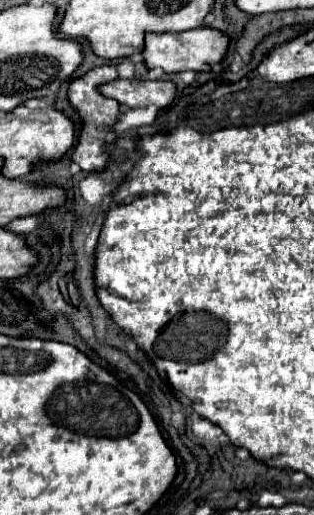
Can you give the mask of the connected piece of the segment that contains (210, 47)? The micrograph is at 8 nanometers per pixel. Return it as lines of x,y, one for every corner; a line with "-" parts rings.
199,27
191,31
181,33
163,33
163,35
147,35
145,39
145,65
149,69
161,67
165,73
181,73
181,71
211,71
213,65
221,63
227,57
229,51
229,35
211,29
211,27

